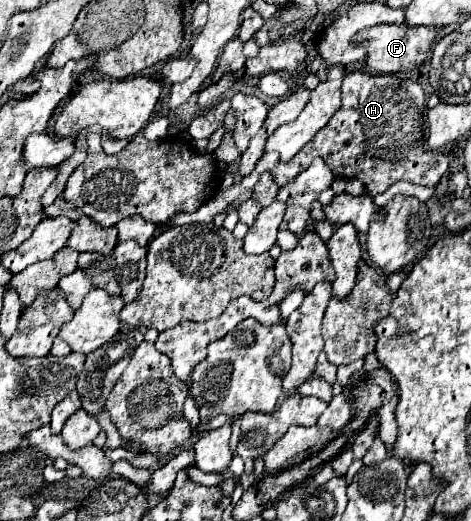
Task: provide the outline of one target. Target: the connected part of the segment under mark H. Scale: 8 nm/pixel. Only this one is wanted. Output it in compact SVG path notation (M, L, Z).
M355 70L347 72L341 94L343 104L333 114L333 120L329 120L325 130L317 132L317 136L291 162L279 162L271 168L279 186L309 168L317 156L327 162L335 176L361 180L371 196L381 194L397 180L433 188L447 174L447 156L425 148L425 96L419 84L393 74L365 74Z

